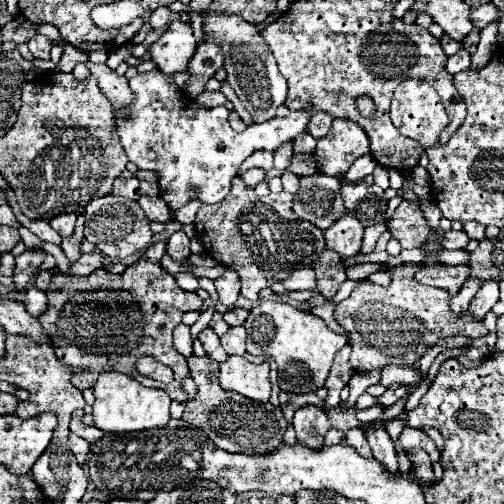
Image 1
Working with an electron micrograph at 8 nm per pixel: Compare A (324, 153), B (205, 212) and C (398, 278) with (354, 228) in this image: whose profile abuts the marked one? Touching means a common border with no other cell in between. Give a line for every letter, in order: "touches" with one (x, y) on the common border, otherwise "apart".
A: apart
B: touches (324, 239)
C: apart

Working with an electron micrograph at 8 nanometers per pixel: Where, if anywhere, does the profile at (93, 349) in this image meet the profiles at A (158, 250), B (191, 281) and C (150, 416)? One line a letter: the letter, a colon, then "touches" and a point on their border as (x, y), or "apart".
A: touches (150, 260)
B: touches (180, 287)
C: touches (133, 379)

